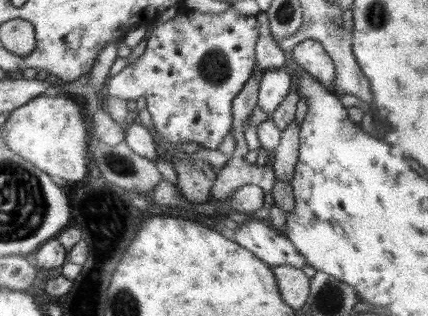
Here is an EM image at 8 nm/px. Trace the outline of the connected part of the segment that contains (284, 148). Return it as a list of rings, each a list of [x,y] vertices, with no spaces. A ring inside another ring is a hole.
[[[294,119],[281,133],[280,145],[274,149],[274,163],[269,165],[275,171],[276,179],[290,184],[298,161],[299,148],[298,122]]]

